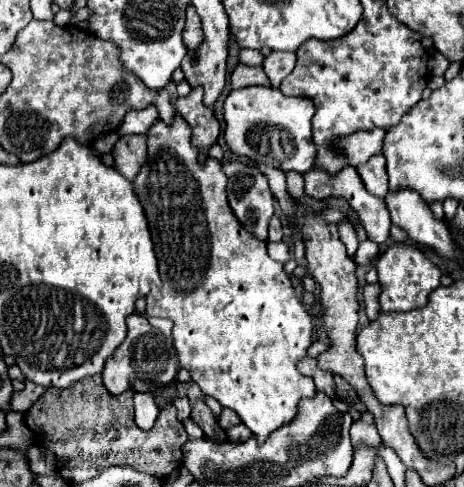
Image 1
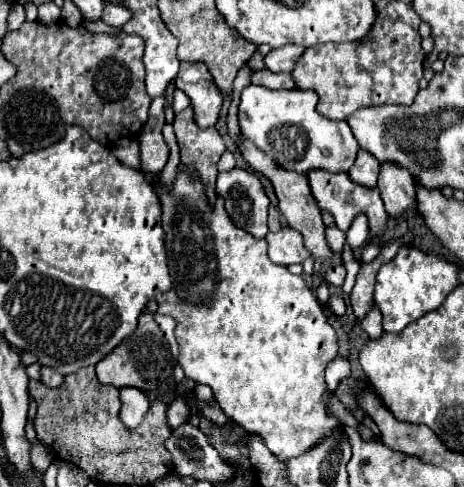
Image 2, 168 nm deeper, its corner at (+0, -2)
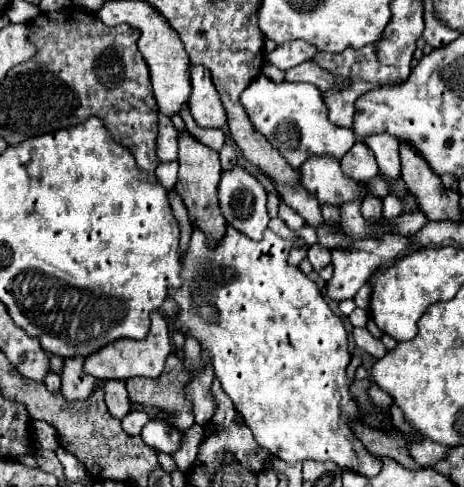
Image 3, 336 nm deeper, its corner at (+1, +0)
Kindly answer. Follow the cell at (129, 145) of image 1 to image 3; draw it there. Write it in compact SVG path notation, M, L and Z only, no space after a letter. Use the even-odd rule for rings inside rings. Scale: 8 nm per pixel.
M159 118L159 138L157 138L157 156L161 162L177 160L177 138L179 132L175 130L171 118Z

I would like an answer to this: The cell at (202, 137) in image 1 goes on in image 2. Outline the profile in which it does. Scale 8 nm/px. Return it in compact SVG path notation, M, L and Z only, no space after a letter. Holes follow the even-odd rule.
M192 108L178 112L172 126L174 126L176 138L180 144L182 164L192 166L200 174L200 178L206 186L206 194L214 202L214 198L216 198L214 186L216 186L216 176L218 176L216 164L218 164L220 154L226 150L224 140L220 138L220 134L214 126L200 128L194 120Z

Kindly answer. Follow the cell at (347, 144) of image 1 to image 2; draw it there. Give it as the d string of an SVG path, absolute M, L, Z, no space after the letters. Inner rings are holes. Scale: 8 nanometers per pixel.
M246 86L240 96L238 124L242 136L266 156L274 158L284 170L306 174L308 170L348 172L360 150L348 122L332 122L316 112L318 94L306 90L270 90Z

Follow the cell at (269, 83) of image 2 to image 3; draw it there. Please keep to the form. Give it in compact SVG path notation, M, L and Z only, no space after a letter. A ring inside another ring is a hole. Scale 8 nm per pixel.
M303 62L303 64L287 70L285 80L287 82L311 82L321 92L331 92L337 86L337 78L329 70L325 70L323 66L319 66L315 62Z

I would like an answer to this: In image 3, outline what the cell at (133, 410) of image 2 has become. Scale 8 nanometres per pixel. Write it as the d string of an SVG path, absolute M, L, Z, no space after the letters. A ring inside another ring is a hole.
M107 380L105 382L105 402L117 420L121 420L125 414L131 412L131 402L127 396L127 388L123 380Z

